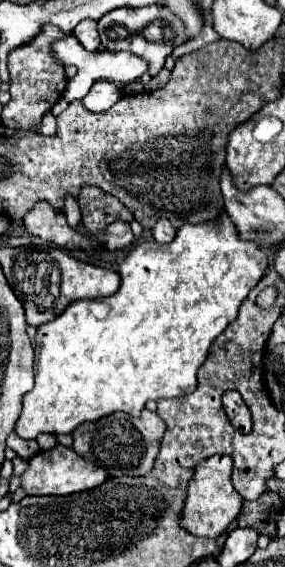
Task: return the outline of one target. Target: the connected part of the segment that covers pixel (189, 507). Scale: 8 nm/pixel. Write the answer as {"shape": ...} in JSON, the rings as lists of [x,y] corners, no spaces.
{"shape":[[[212,455],[206,461],[200,461],[194,469],[192,479],[188,481],[188,497],[184,501],[180,525],[198,537],[216,539],[224,533],[224,529],[238,517],[242,507],[242,497],[230,483],[232,475],[232,459],[228,455]]]}

